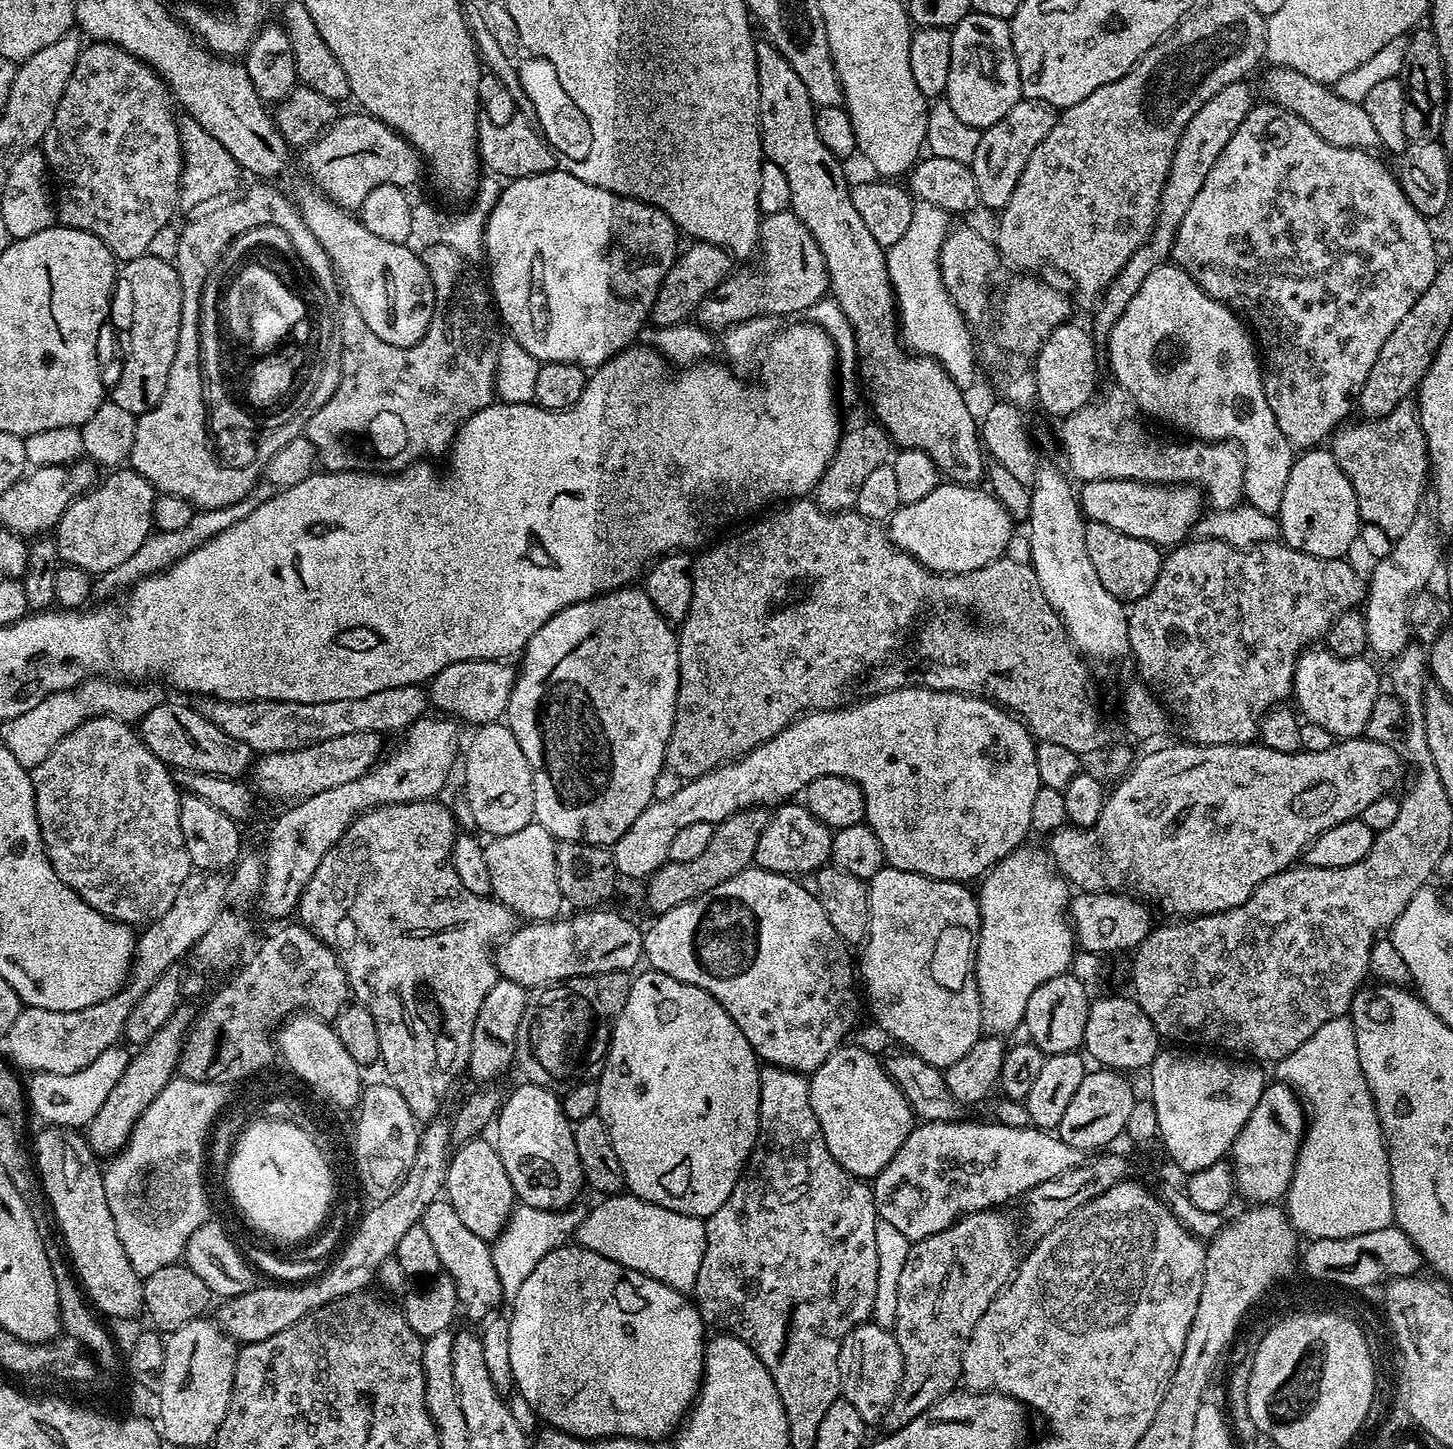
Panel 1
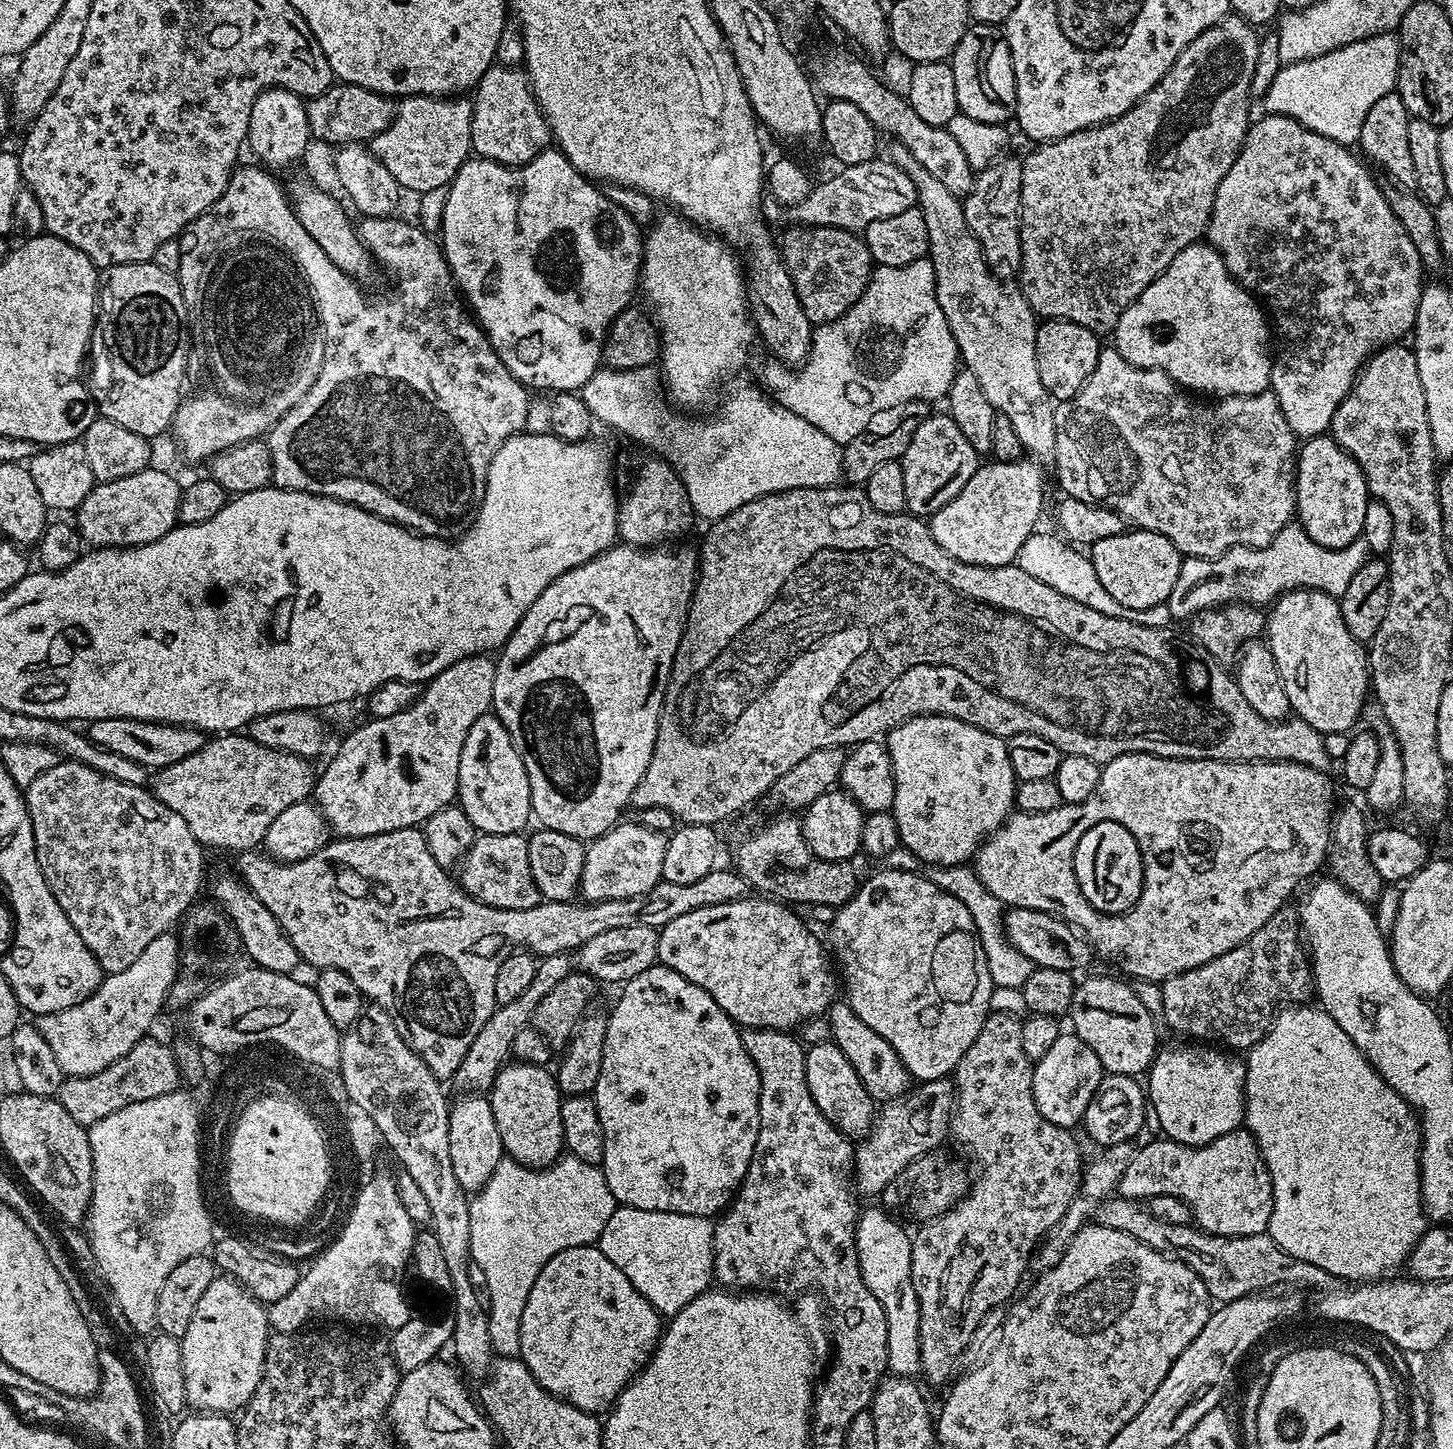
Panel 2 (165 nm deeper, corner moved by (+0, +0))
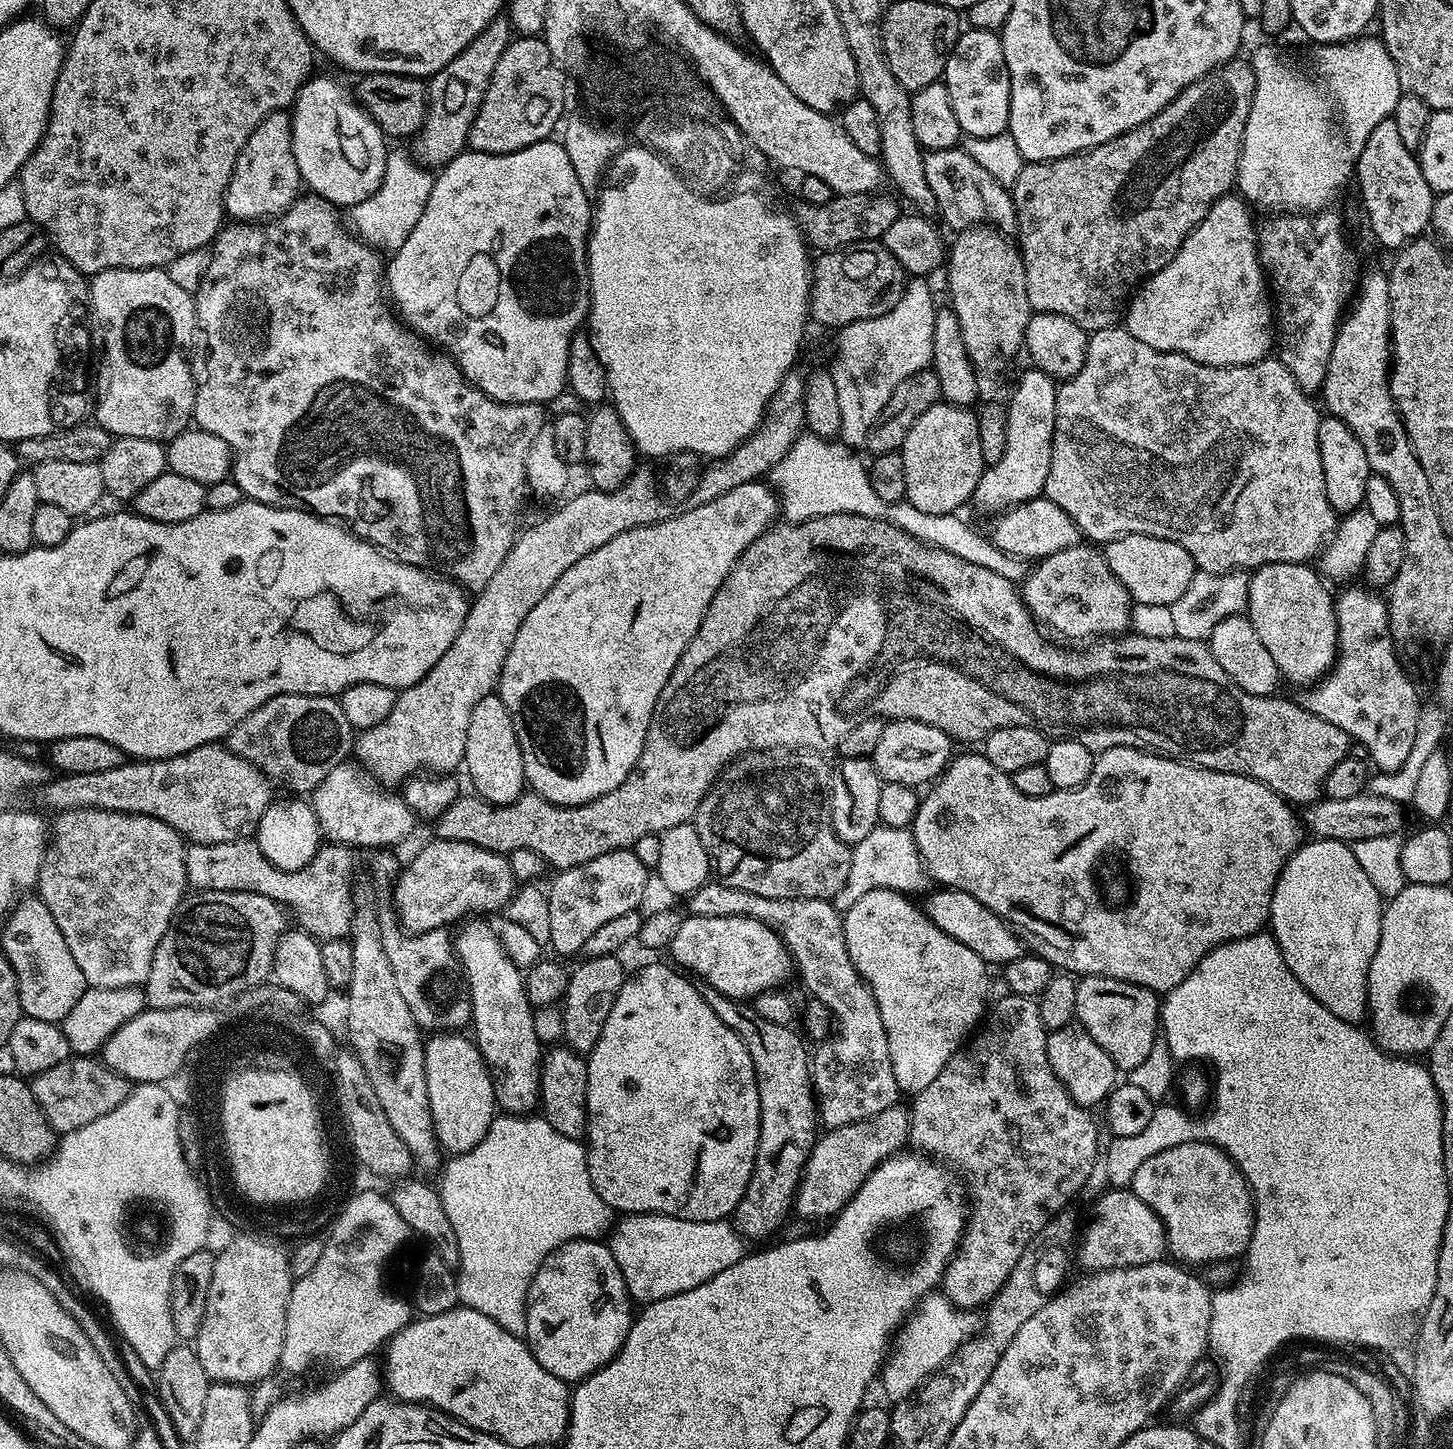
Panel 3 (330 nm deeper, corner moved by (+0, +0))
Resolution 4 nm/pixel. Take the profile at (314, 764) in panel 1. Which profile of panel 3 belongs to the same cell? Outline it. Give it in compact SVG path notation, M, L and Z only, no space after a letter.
M217 742L203 744L186 754L165 760L132 760L114 766L114 770L94 774L60 774L33 788L30 799L33 809L48 814L69 812L73 808L99 808L105 812L135 812L142 816L157 816L175 832L179 832L185 841L192 844L217 844L251 837L259 826L263 812L274 800L272 791L273 785L263 772L246 762L246 758L234 754L223 743Z

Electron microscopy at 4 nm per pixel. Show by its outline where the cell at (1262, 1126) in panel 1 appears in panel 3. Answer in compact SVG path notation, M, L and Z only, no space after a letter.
M1191 1140L1182 1142L1182 1146L1170 1146L1170 1150L1162 1150L1162 1154L1154 1154L1154 1158L1146 1158L1146 1162L1138 1166L1138 1174L1134 1174L1130 1191L1142 1198L1142 1202L1146 1202L1146 1206L1150 1206L1150 1210L1154 1210L1154 1214L1158 1214L1158 1218L1164 1223L1168 1252L1173 1261L1183 1262L1188 1266L1208 1266L1213 1262L1233 1261L1234 1256L1243 1257L1248 1251L1256 1218L1252 1207L1252 1191L1236 1163L1223 1148L1204 1140Z

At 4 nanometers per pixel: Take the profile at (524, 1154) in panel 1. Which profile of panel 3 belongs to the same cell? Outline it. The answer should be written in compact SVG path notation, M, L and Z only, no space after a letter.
M487 919L469 920L472 920L469 924L459 925L454 947L472 1003L470 1028L476 1031L474 1043L492 1076L497 1105L505 1113L523 1116L531 1113L540 1099L542 1063L542 1045L535 1033L533 1007L524 989L525 973L506 954L497 929L484 921Z

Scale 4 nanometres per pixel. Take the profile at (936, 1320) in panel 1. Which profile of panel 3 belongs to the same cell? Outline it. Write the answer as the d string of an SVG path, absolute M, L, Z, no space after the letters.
M1004 994L1004 997L993 1008L991 1005L983 1027L961 1047L959 1052L953 1054L950 1062L946 1062L946 1066L942 1066L942 1074L938 1074L938 1078L934 1078L934 1082L930 1082L930 1086L926 1086L926 1090L915 1093L911 1100L912 1104L910 1103L908 1113L908 1144L911 1147L916 1147L913 1149L935 1158L939 1163L951 1169L953 1173L960 1172L959 1179L966 1185L966 1192L970 1197L970 1211L966 1216L964 1235L960 1238L960 1247L956 1249L956 1255L948 1263L948 1269L944 1271L942 1295L957 1308L976 1310L979 1309L979 1304L987 1305L996 1295L996 1291L1006 1282L1010 1270L1014 1270L1014 1266L1018 1266L1018 1258L1022 1258L1022 1254L1027 1248L1033 1247L1032 1239L1043 1233L1044 1227L1049 1222L1050 1214L1065 1211L1069 1207L1068 1203L1080 1191L1082 1193L1085 1191L1090 1174L1098 1167L1098 1157L1102 1152L1102 1140L1101 1144L1099 1140L1100 1132L1096 1129L1091 1114L1088 1113L1091 1111L1085 1105L1074 1102L1074 1098L1070 1098L1070 1094L1062 1086L1062 1082L1058 1082L1048 1061L1048 1032L1038 1014L1036 1000L1030 996Z

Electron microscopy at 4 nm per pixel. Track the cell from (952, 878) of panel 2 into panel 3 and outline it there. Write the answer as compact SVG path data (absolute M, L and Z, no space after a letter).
M879 824L862 842L853 845L849 877L845 886L842 886L842 890L831 901L836 912L843 914L848 912L854 903L862 898L862 895L874 889L894 889L896 892L914 896L917 895L916 892L925 893L931 882L931 877L917 852L911 829Z

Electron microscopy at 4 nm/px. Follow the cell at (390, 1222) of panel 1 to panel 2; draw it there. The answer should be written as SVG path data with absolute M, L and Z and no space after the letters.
M559 952L537 959L534 979L530 981L530 986L526 986L526 990L522 990L522 994L518 994L514 1002L506 1002L497 1006L490 1014L490 1018L486 1018L486 1026L482 1026L474 1042L470 1042L462 1058L462 1066L458 1066L454 1077L454 1084L461 1088L459 1090L461 1093L480 1094L491 1089L500 1069L512 1056L514 1038L523 1027L531 1025L534 1010L538 1010L538 1002L542 1002L542 998L546 998L546 994L550 994L550 990L554 990L554 986L558 986L558 982L562 982L562 978L569 976L572 971L574 971L574 960L569 953Z

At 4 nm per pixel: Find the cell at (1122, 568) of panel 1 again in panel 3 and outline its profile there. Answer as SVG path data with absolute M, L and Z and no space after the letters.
M1126 534L1107 541L1103 545L1102 551L1110 570L1114 570L1114 578L1118 578L1118 582L1122 582L1122 586L1126 586L1129 596L1138 604L1162 606L1176 603L1178 598L1181 598L1182 594L1186 592L1190 580L1198 571L1190 554L1186 554L1186 550L1182 546L1178 546L1178 542L1170 542L1166 538L1154 538L1146 534Z

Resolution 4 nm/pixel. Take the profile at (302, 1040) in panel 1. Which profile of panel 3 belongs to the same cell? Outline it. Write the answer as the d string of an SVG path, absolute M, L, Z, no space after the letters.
M182 1006L176 1009L156 1009L145 1007L143 1012L139 1012L130 1022L126 1022L104 1044L102 1049L102 1063L111 1072L116 1072L124 1076L133 1085L138 1084L158 1084L164 1082L164 1074L172 1072L177 1065L185 1067L187 1056L196 1047L207 1045L210 1033L218 1026L218 1016L214 1016L216 1008L191 1008Z

